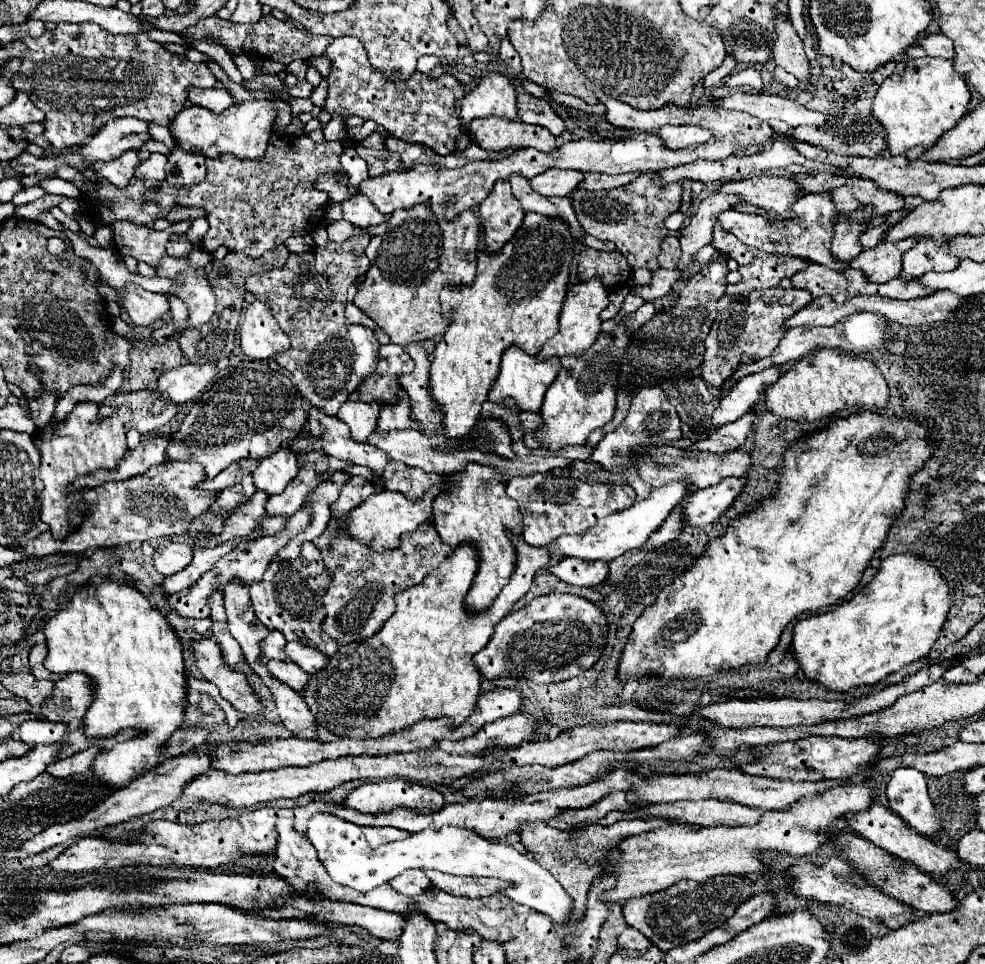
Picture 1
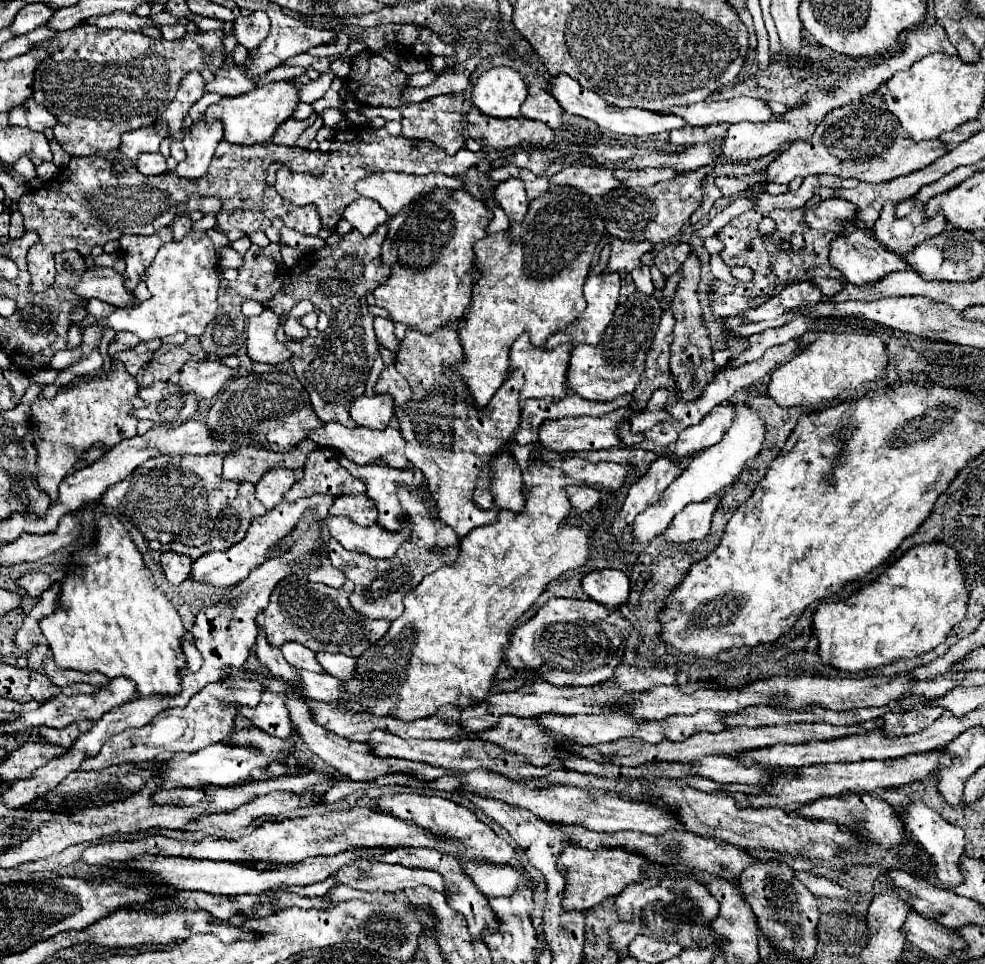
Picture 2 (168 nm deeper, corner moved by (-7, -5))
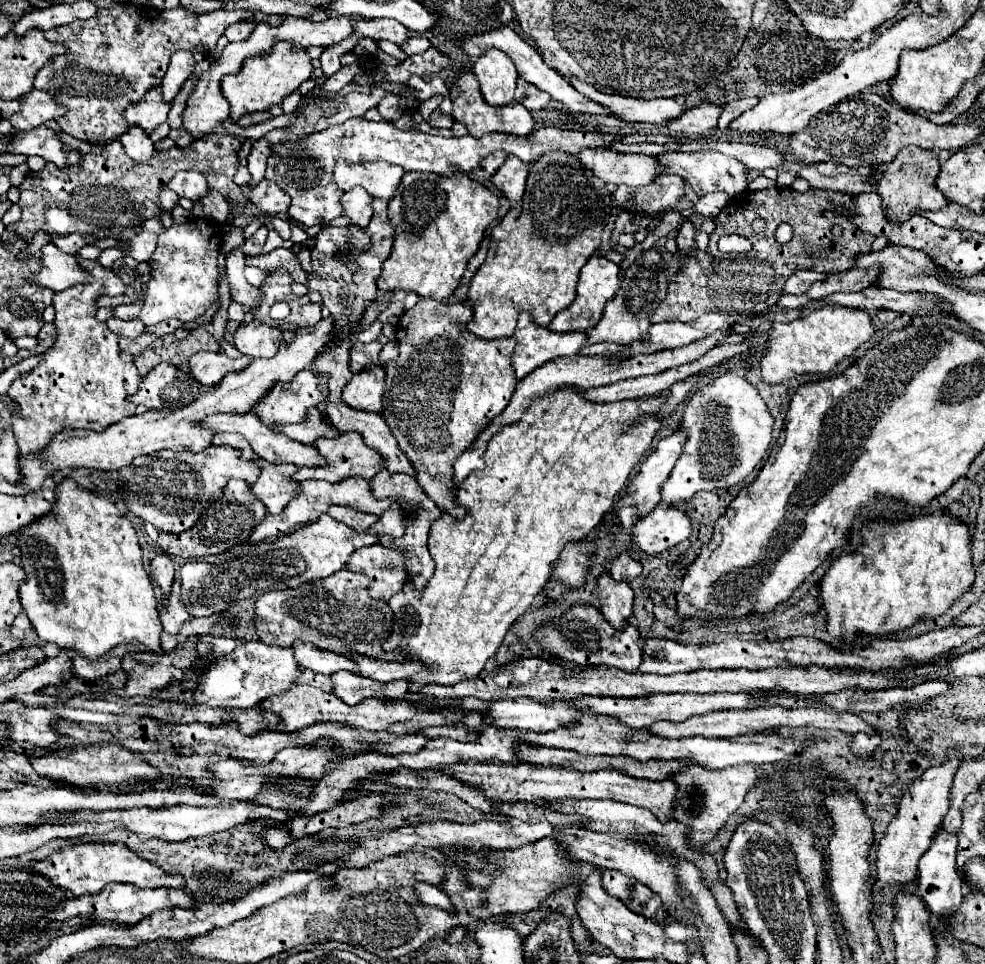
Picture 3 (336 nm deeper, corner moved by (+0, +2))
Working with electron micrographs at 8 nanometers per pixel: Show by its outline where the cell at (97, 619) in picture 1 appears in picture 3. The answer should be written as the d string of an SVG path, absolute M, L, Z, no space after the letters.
M62 478L60 484L56 486L56 500L52 502L52 512L48 512L48 516L42 516L40 520L34 520L32 524L20 528L18 532L18 548L22 552L20 556L20 566L26 572L26 580L22 580L20 584L20 602L22 608L26 612L26 616L30 618L30 622L34 624L38 636L42 642L54 642L60 648L70 648L80 652L84 658L88 660L98 660L102 654L106 654L112 646L116 644L126 644L126 642L134 642L134 644L144 644L146 648L150 648L152 652L160 652L160 634L162 634L162 622L160 622L160 614L158 614L158 602L156 602L156 592L152 586L152 580L148 576L148 572L144 570L142 564L142 550L136 538L136 532L132 528L132 524L128 522L128 518L106 498L80 488L72 478Z

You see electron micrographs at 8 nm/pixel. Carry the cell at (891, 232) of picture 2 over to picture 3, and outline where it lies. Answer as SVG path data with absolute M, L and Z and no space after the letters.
M904 148L896 160L884 166L884 176L878 182L878 194L884 200L888 218L892 224L908 220L916 210L942 210L946 206L946 196L936 188L936 176L940 172L940 156L934 150Z

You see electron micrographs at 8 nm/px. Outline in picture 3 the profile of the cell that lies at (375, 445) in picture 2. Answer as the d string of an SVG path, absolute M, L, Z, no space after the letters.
M310 408L306 420L298 422L298 424L286 424L278 428L280 432L284 432L286 436L290 436L292 440L304 442L304 444L314 444L316 438L324 436L324 438L336 438L340 436L326 420L324 414L318 408Z

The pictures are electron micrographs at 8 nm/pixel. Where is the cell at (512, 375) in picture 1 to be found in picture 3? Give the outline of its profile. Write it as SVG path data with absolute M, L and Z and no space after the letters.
M520 314L514 336L518 344L514 348L512 366L518 380L558 356L576 356L578 350L588 344L582 332L552 332L546 326L538 326L528 314Z

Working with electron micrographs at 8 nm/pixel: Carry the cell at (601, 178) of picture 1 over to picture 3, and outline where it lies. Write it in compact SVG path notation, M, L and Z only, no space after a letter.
M670 152L662 154L660 164L666 166L668 174L678 174L698 196L706 196L710 192L726 192L728 196L736 196L748 190L748 168L726 154L720 152Z

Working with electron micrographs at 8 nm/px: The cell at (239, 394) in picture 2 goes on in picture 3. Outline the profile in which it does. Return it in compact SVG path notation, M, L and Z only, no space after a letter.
M310 370L298 372L290 382L276 384L270 394L256 404L260 420L274 428L274 424L294 424L306 418L306 410L326 402L328 378L316 376Z

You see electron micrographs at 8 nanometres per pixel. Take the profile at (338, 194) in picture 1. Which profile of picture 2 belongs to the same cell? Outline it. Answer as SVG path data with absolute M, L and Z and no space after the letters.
M347 129L337 133L331 139L331 159L325 165L325 173L323 177L315 179L309 173L291 173L289 169L279 169L277 173L277 181L275 181L275 189L277 193L295 203L295 205L307 205L313 203L319 209L319 215L323 219L323 227L335 227L339 219L343 219L343 211L349 203L355 201L357 191L355 191L355 183L363 177L367 177L369 173L385 173L385 171L397 171L397 173L407 173L407 175L427 175L427 173L443 173L443 175L463 175L469 167L479 165L479 159L487 159L493 161L497 157L505 157L509 155L509 151L495 151L495 149L483 149L479 153L473 153L469 149L461 149L457 155L449 157L445 155L443 149L435 147L431 141L421 141L421 139L405 139L401 135L393 137L389 135L385 129Z

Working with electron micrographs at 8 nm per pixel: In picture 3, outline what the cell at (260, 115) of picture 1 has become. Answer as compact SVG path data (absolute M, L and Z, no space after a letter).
M278 42L270 52L244 60L238 74L224 76L222 80L222 92L230 102L230 118L236 120L238 116L244 116L248 112L266 110L272 104L282 104L284 96L292 94L304 80L312 78L312 70L314 68L310 64L308 52L292 52L292 46L288 42Z

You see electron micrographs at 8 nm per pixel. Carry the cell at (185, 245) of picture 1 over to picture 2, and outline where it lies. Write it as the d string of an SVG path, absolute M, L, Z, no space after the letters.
M175 215L175 221L171 225L173 231L173 239L183 239L183 235L187 235L187 231L191 231L191 219L189 215Z

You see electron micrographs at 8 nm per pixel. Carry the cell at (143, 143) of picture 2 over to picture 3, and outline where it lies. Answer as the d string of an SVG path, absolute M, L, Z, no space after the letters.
M160 86L156 88L150 88L144 98L136 104L130 104L124 112L126 120L128 120L128 126L142 126L146 132L154 130L158 124L166 122L166 116L168 116L168 108L170 108L170 102L166 102L162 98L162 90Z

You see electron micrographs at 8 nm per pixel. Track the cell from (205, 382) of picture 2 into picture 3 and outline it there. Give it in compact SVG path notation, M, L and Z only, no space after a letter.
M198 352L190 358L192 376L206 386L216 386L228 372L242 370L252 362L248 356L230 358L224 352Z

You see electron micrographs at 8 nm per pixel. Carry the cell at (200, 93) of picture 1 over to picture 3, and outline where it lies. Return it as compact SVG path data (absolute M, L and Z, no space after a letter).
M174 52L172 58L170 58L170 66L168 66L168 72L162 80L162 92L164 92L164 98L170 102L174 100L174 96L178 94L180 86L192 76L194 72L194 58L190 52Z

